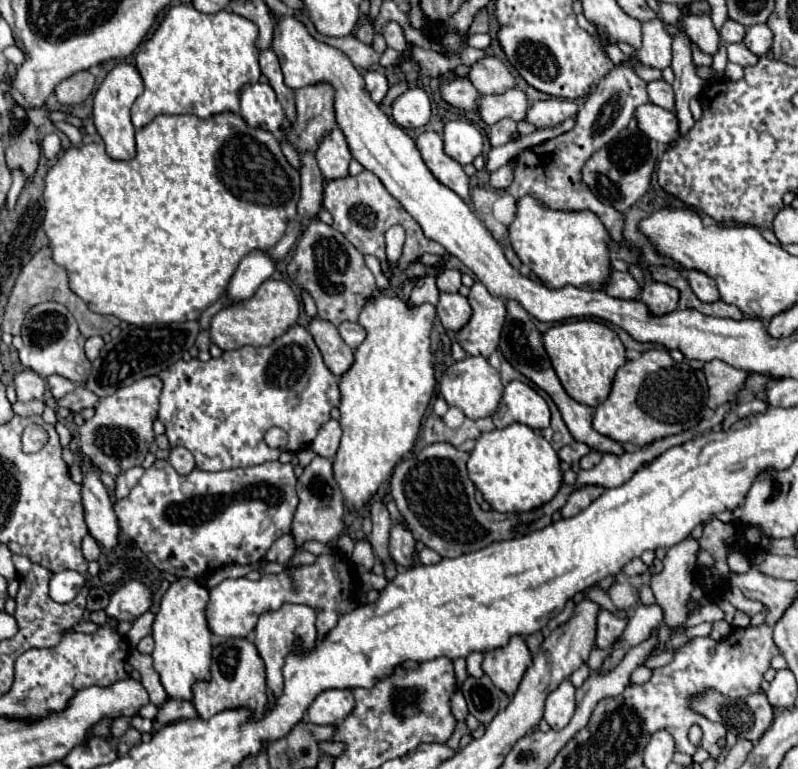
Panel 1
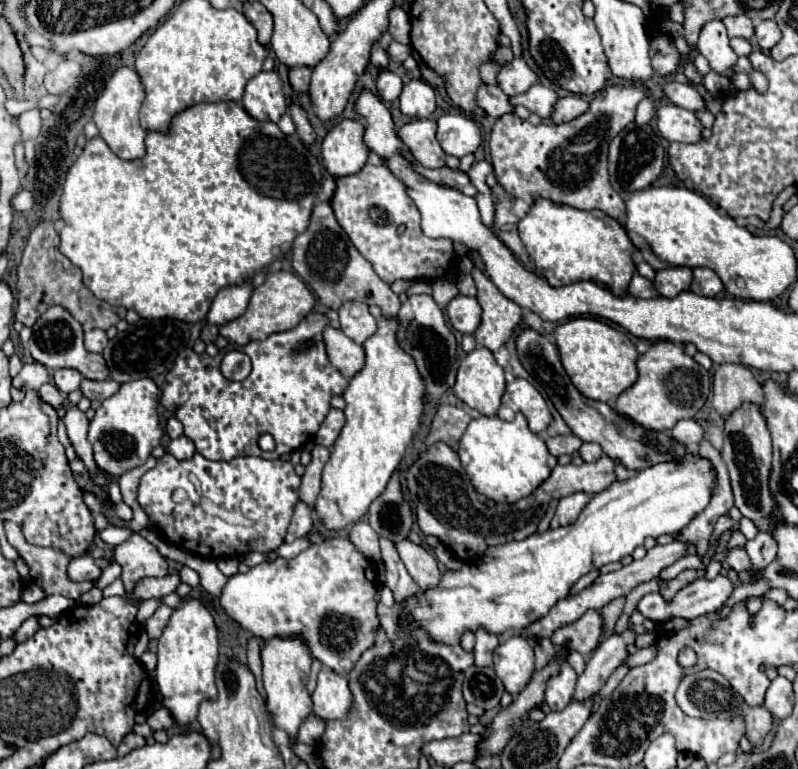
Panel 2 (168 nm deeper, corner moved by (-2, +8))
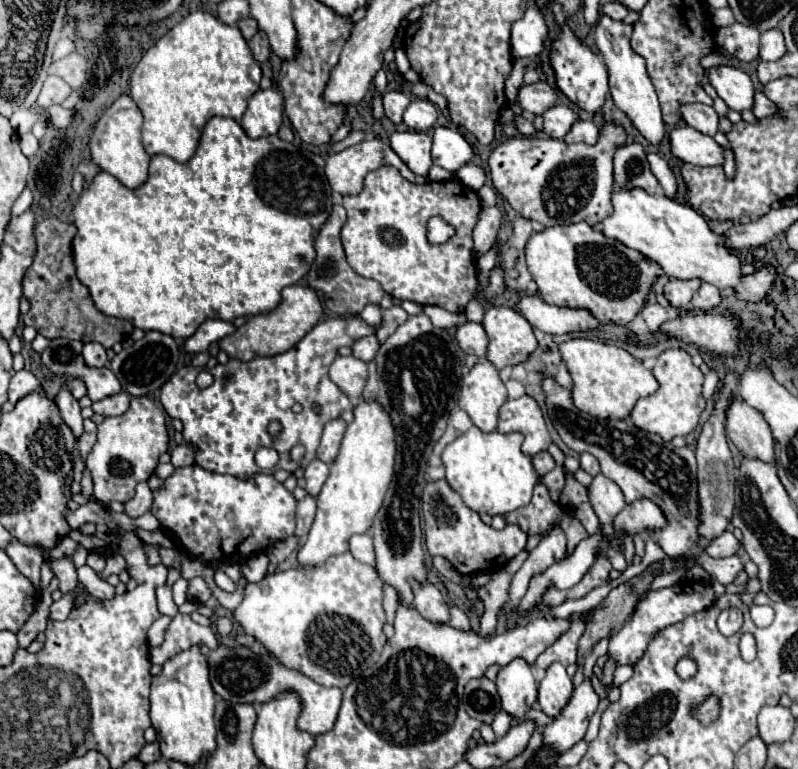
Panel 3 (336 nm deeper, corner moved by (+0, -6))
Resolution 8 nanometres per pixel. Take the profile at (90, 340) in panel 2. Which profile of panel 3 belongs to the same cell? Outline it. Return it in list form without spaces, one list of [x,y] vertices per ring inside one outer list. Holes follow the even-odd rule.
[[[88,342],[84,344],[84,352],[82,352],[84,360],[88,366],[94,366],[94,368],[102,368],[108,364],[108,356],[106,356],[106,350],[102,344],[96,344],[96,342]]]

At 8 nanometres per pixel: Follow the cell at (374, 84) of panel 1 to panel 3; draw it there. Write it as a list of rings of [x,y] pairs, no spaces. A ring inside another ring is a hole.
[[[402,90],[384,92],[384,114],[386,114],[394,124],[400,124],[400,122],[402,122],[402,112],[406,110],[408,104],[410,104],[410,96],[404,94]]]

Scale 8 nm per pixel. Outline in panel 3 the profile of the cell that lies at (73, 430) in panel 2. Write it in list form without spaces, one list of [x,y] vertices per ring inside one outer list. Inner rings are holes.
[[[62,388],[60,394],[58,394],[58,408],[60,408],[60,414],[62,414],[62,420],[70,426],[74,438],[78,440],[84,432],[84,420],[82,420],[82,414],[80,414],[80,406],[78,406],[78,400],[72,398],[72,394]]]

